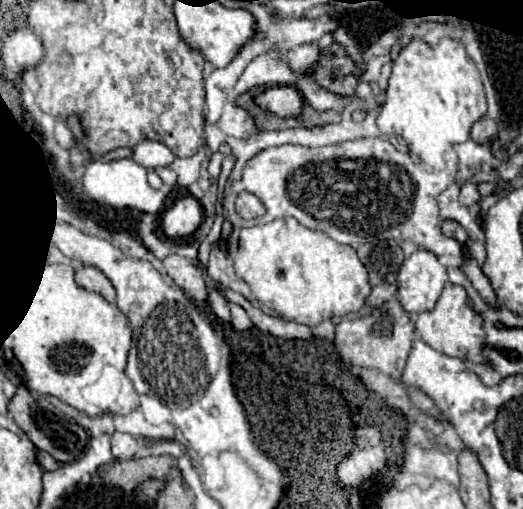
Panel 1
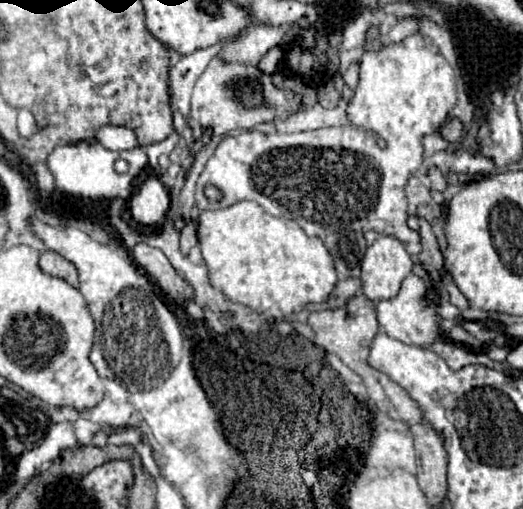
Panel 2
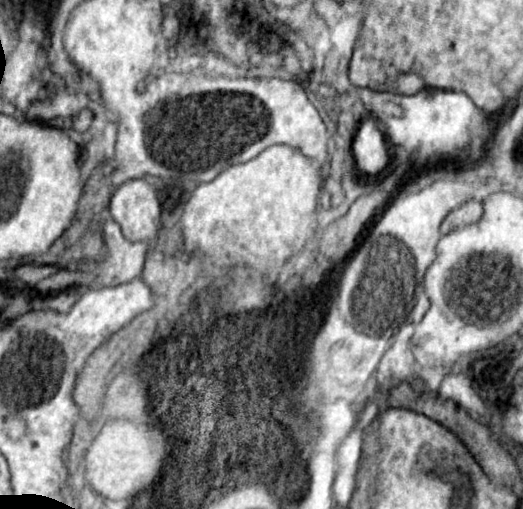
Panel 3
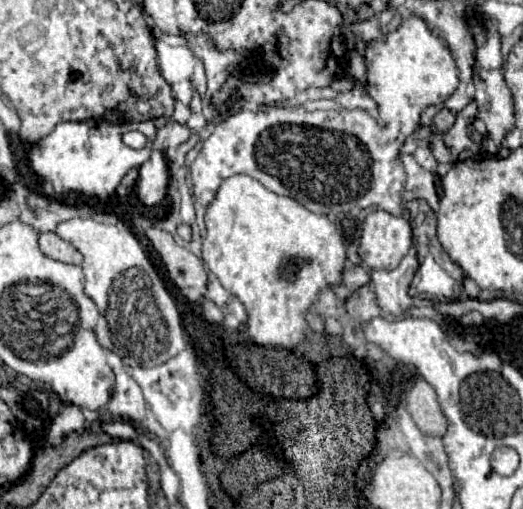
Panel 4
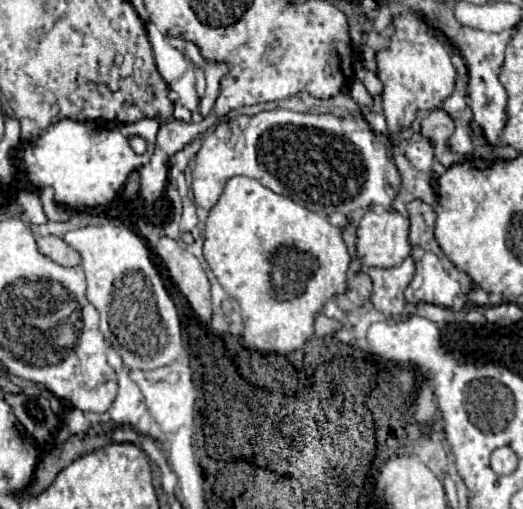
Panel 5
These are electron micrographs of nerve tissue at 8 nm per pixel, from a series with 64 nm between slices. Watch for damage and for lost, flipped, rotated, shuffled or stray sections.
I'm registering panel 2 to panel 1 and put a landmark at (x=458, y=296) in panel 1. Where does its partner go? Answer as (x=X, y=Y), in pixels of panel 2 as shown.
(x=421, y=285)

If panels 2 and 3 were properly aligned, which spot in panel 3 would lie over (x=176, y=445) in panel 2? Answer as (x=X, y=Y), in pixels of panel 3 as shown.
(x=343, y=390)

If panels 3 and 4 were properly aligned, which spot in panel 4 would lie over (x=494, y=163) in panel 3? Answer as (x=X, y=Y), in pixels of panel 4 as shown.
(x=28, y=193)

